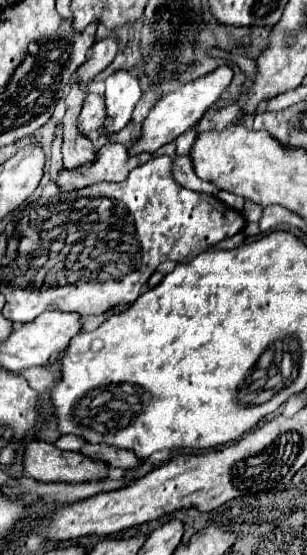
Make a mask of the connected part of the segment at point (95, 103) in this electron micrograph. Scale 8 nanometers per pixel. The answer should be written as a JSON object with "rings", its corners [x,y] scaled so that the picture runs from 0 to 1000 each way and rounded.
{"rings":[[[287,168],[287,175],[274,178],[274,193],[254,207],[254,236],[280,247],[313,247],[339,214],[345,214],[339,175]]]}

